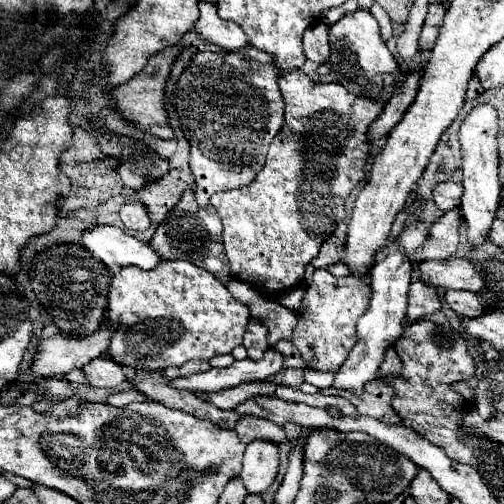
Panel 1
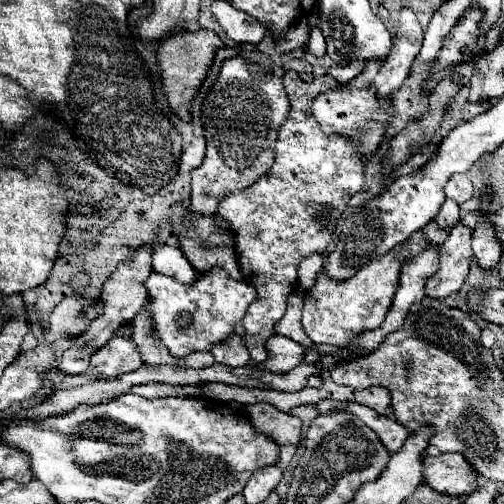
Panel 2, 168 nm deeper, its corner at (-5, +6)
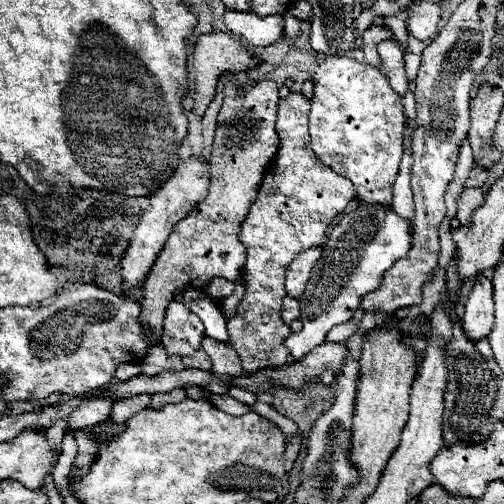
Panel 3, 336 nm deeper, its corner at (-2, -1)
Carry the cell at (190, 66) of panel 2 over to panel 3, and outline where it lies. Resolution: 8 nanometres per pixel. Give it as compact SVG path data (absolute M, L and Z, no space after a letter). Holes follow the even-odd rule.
M211 32L199 38L195 44L195 76L197 76L197 96L195 96L195 112L199 116L205 114L209 108L211 100L215 98L215 88L217 88L217 78L223 72L239 74L245 70L251 70L259 64L259 56L255 56L241 40L237 40L233 34L227 32Z

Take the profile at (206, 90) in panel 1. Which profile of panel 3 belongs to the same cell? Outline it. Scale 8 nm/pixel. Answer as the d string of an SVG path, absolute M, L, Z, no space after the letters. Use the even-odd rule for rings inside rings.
M265 80L255 84L249 92L237 90L229 84L225 94L211 150L211 164L215 164L215 168L211 168L209 194L199 208L193 208L179 224L175 224L143 288L145 298L141 302L141 320L151 326L153 344L157 344L157 338L163 332L165 306L175 298L177 290L191 284L207 286L207 280L213 278L233 282L241 276L245 264L245 248L239 242L237 232L277 152L279 138L275 136L275 120L279 90L275 82Z

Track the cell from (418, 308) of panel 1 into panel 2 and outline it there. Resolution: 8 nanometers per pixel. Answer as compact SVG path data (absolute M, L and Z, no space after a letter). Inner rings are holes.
M456 223L450 231L450 237L442 243L440 269L426 279L424 293L430 299L444 299L460 291L464 279L468 277L468 257L472 255L470 247L472 229Z

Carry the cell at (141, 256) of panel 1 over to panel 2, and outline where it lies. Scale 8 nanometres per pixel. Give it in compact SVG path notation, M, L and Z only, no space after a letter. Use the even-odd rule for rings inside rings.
M166 243L152 245L152 269L164 275L170 275L182 283L190 283L196 277L194 267L182 255L178 247L170 247Z

